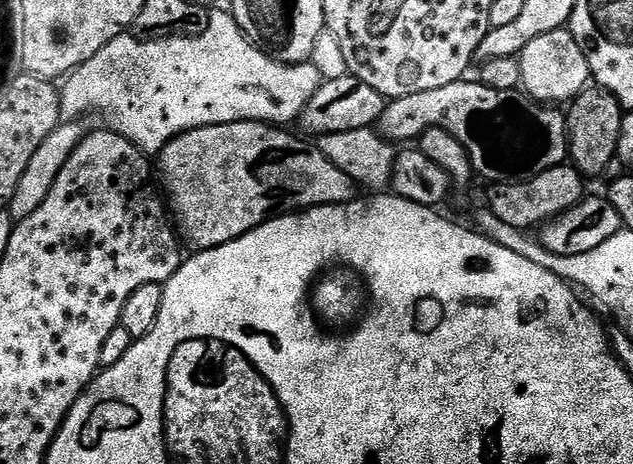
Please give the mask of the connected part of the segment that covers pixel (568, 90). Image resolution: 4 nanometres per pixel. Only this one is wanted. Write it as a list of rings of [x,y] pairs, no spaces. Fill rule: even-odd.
[[[567,29],[542,33],[542,37],[530,41],[530,45],[526,45],[526,49],[520,51],[518,58],[522,69],[520,81],[523,90],[542,103],[567,104],[589,86],[588,62],[578,41]]]

